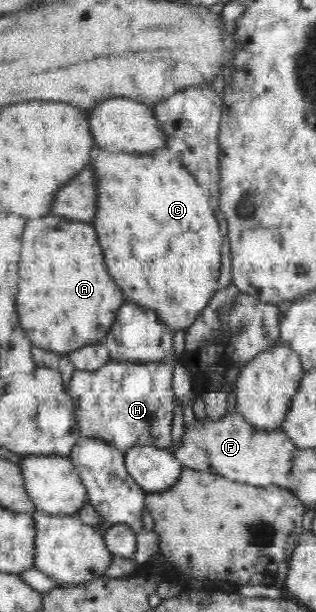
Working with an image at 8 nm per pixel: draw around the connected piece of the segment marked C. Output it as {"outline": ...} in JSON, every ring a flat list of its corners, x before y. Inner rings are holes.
{"outline":[[99,147,93,151,93,162,88,162,98,172,98,180,101,178,101,210,97,210,97,218,92,220,92,225,97,226,97,234,101,234,101,248,105,254,105,264,109,268,111,278,115,284,123,290,126,303,137,305,153,313,162,326,168,328,168,332,175,334,177,330,191,328,193,322,200,317,200,314,209,306,212,296,217,292,219,286,219,275,221,266,222,236,219,232,219,222,215,220,211,212,211,204,205,196,205,190,197,184,197,180,187,171,184,164,175,156,170,148,161,152,149,153,145,156,128,156,125,153,110,153]]}

